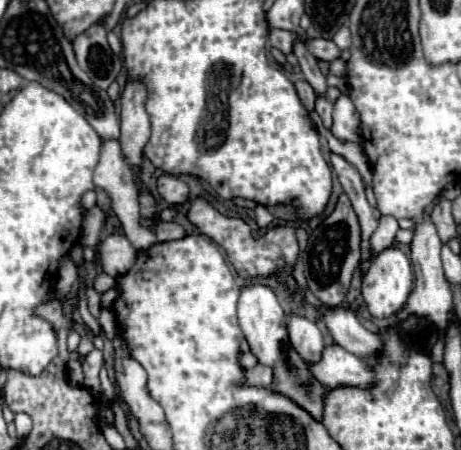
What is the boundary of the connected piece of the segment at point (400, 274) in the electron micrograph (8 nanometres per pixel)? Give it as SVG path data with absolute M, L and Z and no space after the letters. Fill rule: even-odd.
M389 247L373 259L371 267L367 269L367 275L363 277L361 287L365 305L373 317L391 317L393 313L397 313L405 305L411 291L413 291L411 261L399 247Z

